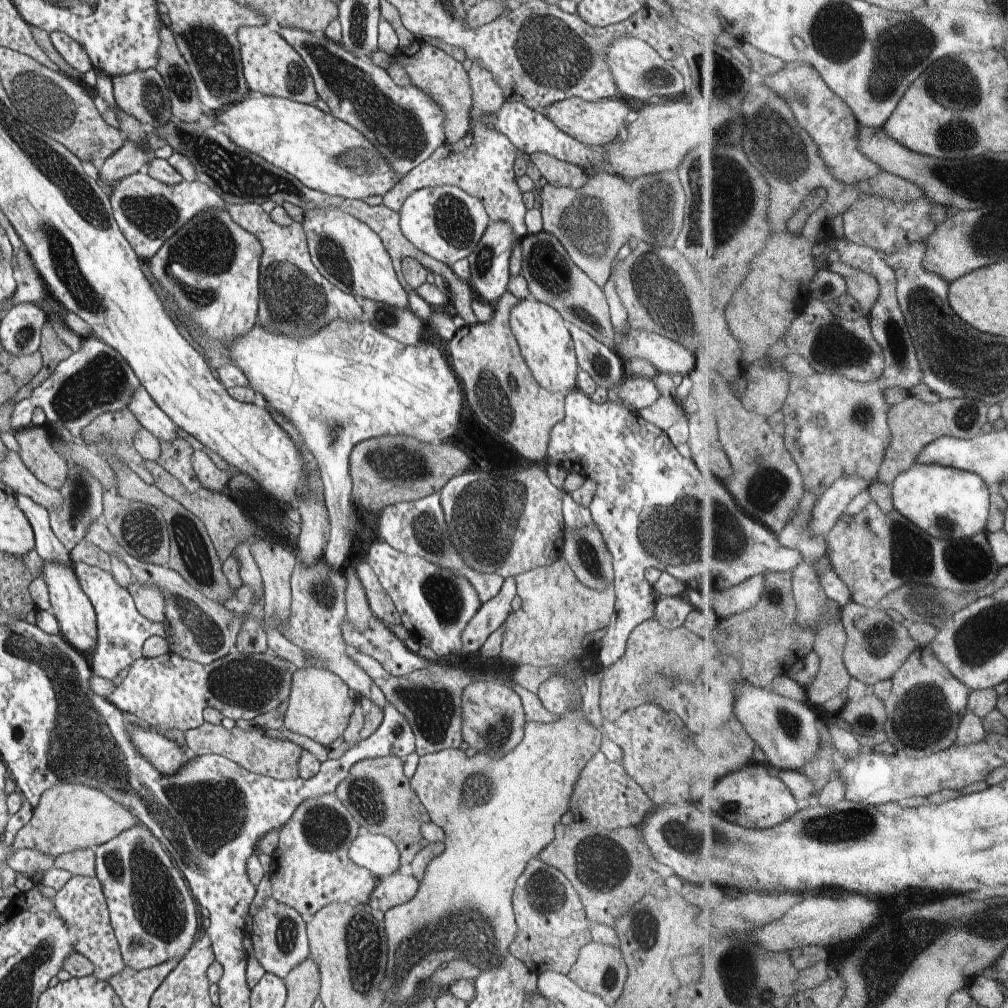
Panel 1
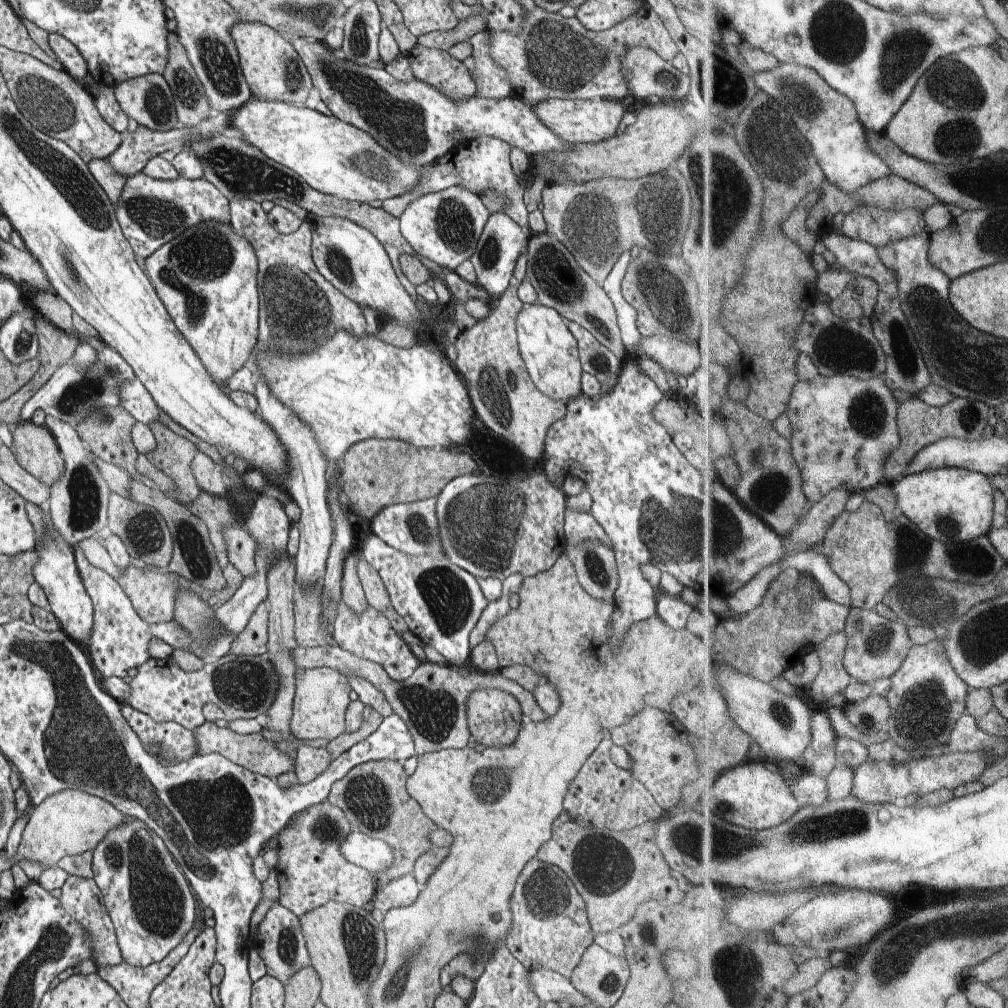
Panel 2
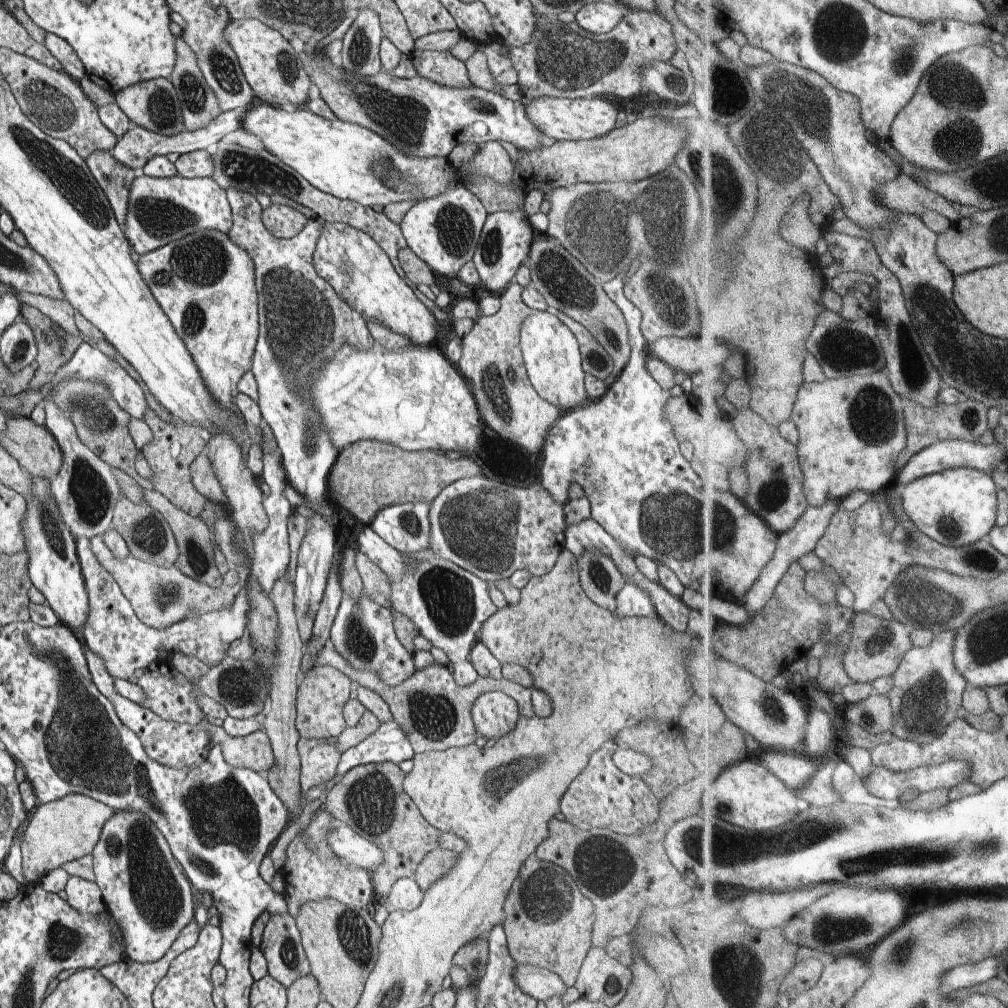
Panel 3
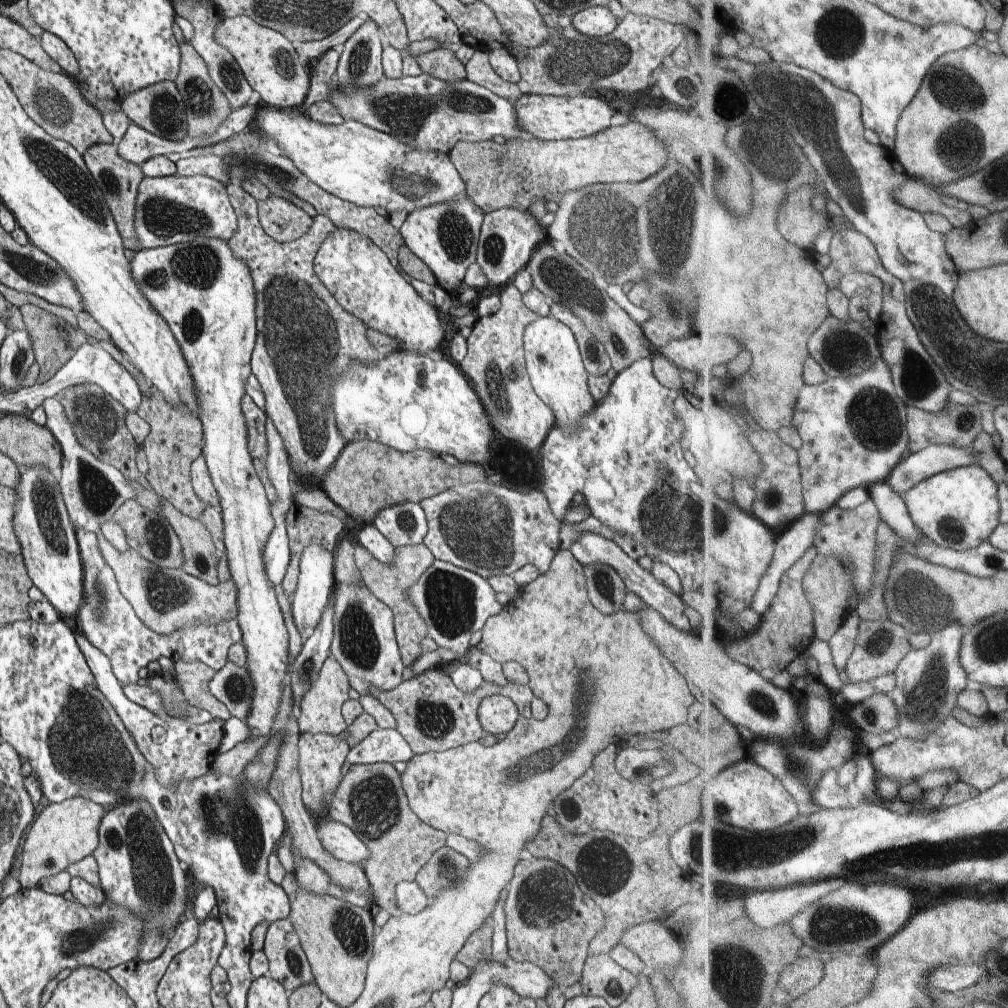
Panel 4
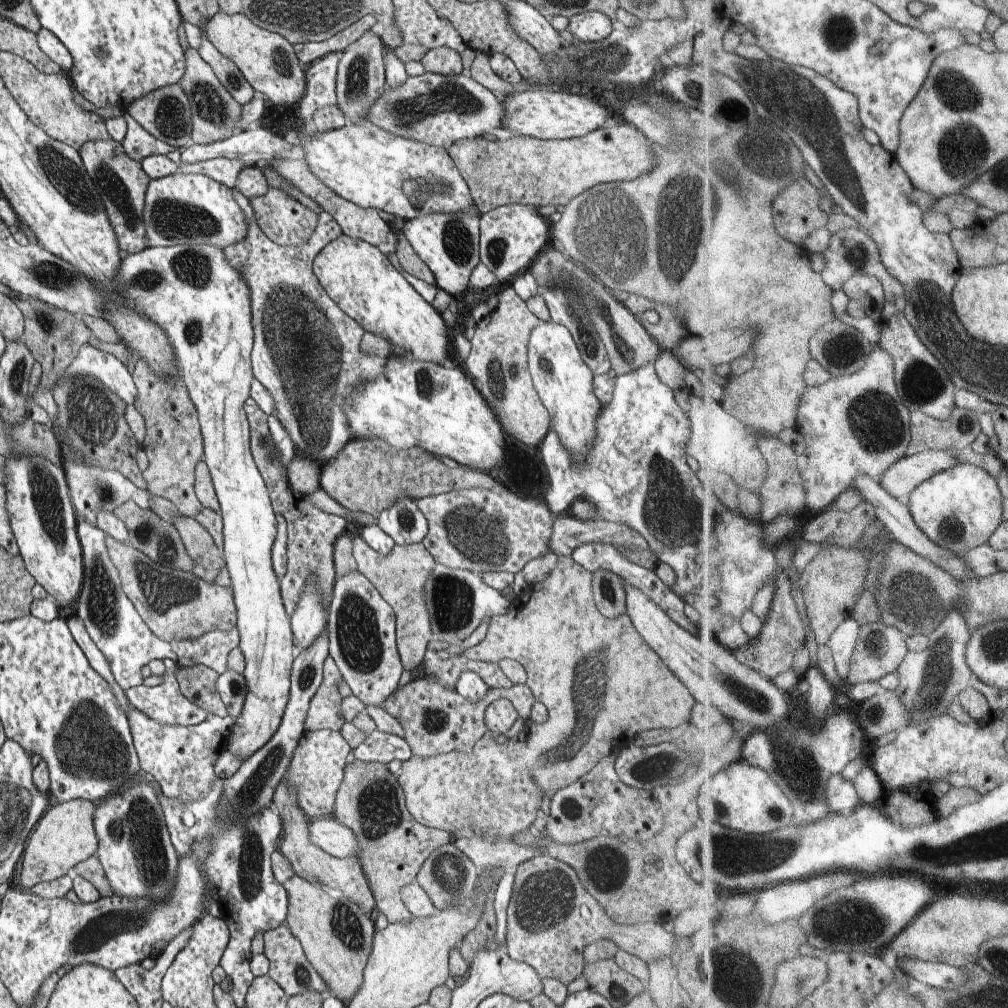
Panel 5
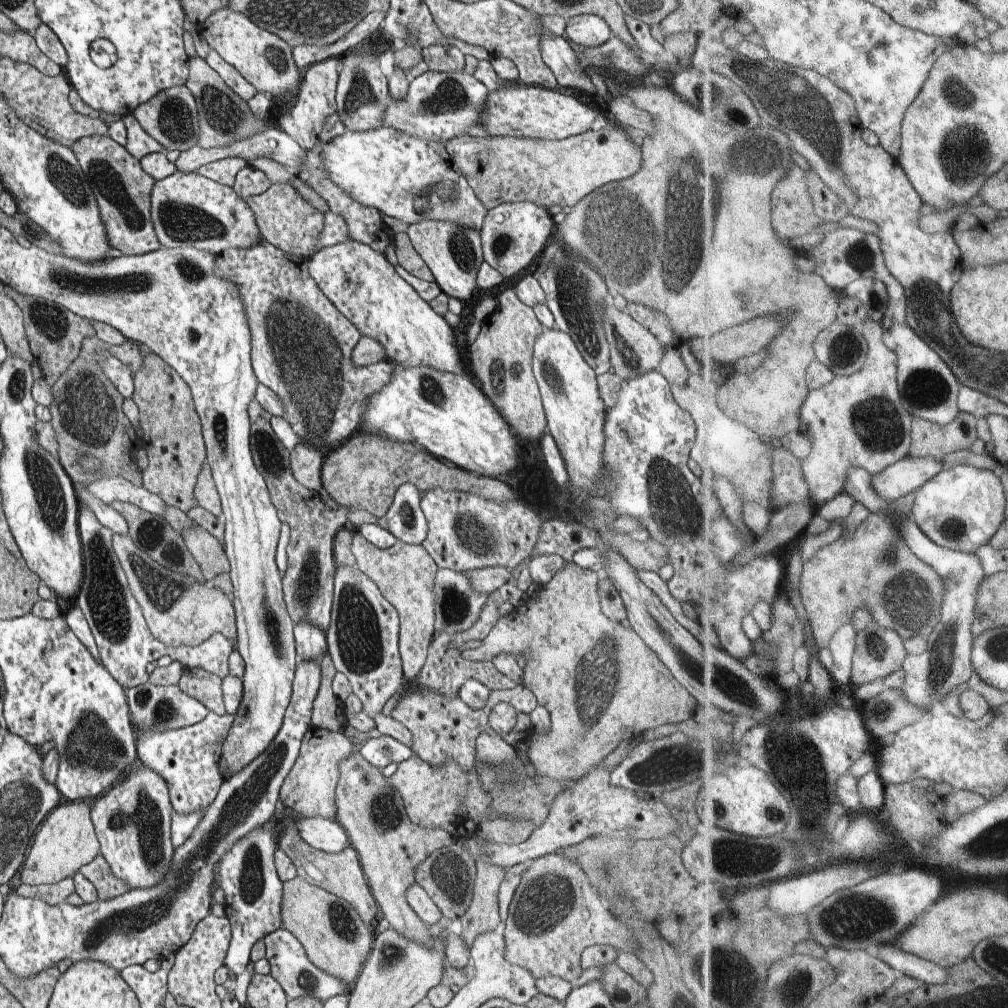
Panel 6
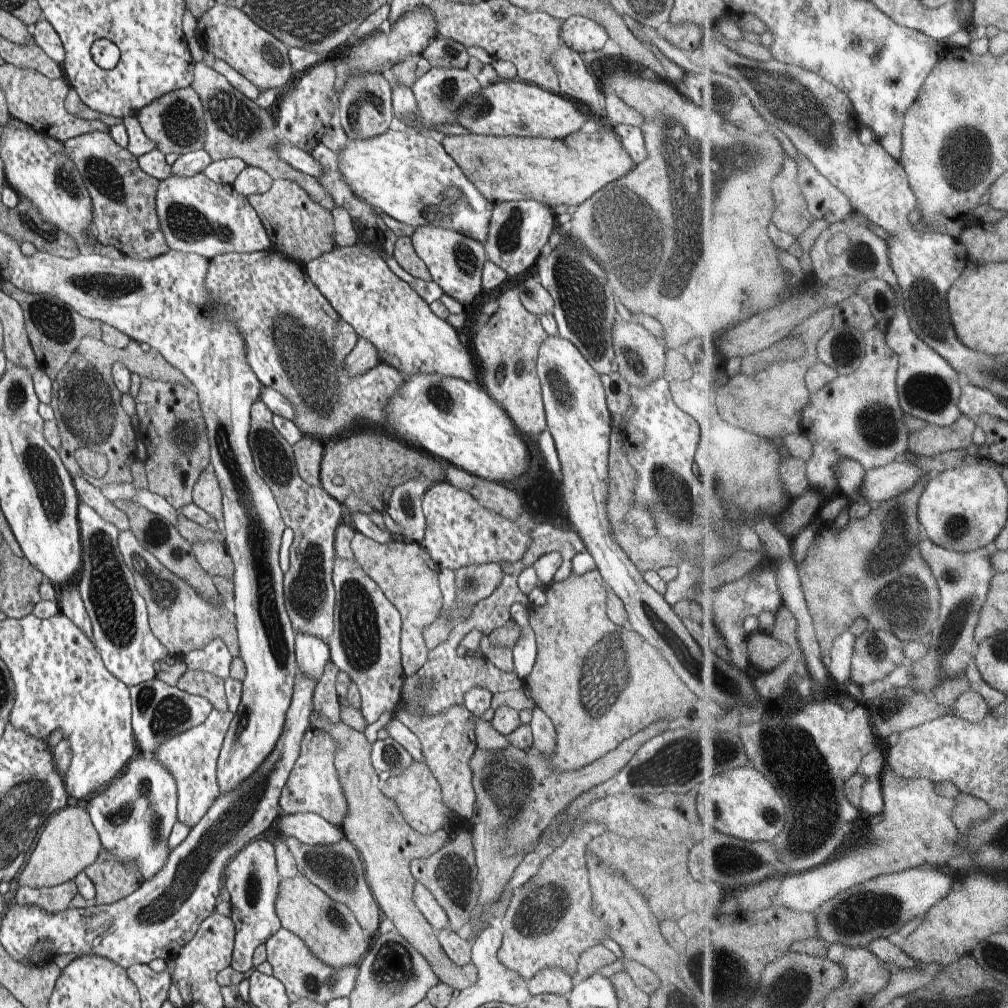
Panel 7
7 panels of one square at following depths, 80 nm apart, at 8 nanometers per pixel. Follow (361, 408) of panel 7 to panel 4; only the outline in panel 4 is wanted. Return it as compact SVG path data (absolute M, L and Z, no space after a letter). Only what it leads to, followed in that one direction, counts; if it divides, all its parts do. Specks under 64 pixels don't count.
M240 184L226 185L230 202L237 214L237 229L227 242L234 256L248 265L256 297L257 339L251 354L251 371L265 394L265 415L281 434L289 454L291 467L309 489L322 490L322 478L336 462L346 446L345 438L337 427L330 392L333 384L351 363L376 364L382 358L367 337L366 325L356 316L346 312L332 293L320 282L313 269L314 259L325 238L337 229L326 215L317 214L308 232L298 240L279 243L270 238L259 221L257 200Z

